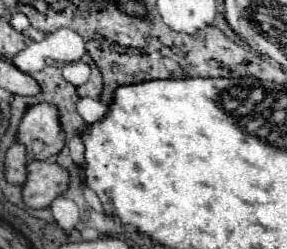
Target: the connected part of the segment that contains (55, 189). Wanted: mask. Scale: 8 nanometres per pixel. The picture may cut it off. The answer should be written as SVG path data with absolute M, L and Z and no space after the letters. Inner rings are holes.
M34 160L28 164L28 182L24 186L24 202L30 208L48 208L60 194L68 190L70 174L52 160Z

